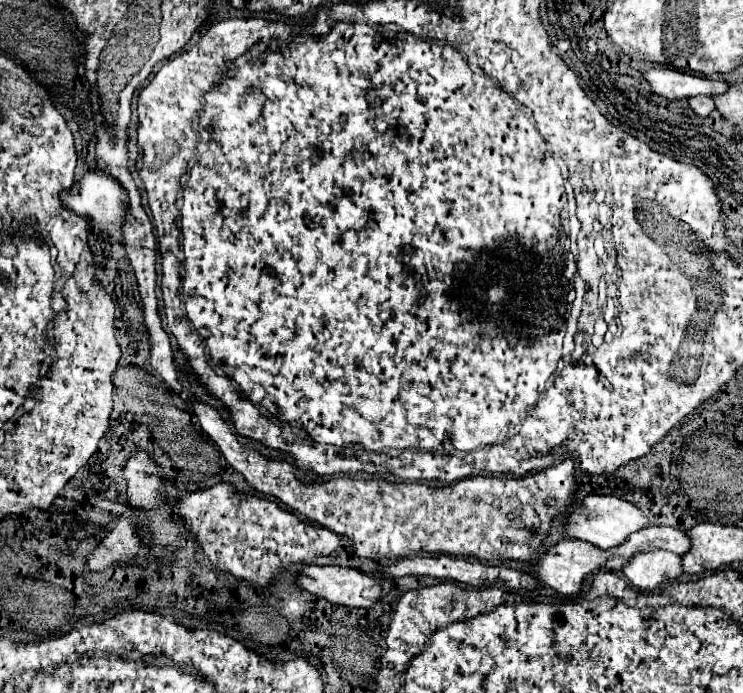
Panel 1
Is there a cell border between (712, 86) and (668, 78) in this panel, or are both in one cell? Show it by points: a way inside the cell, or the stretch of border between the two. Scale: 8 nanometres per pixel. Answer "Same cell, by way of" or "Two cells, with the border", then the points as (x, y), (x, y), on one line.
Same cell, by way of (690, 83)

